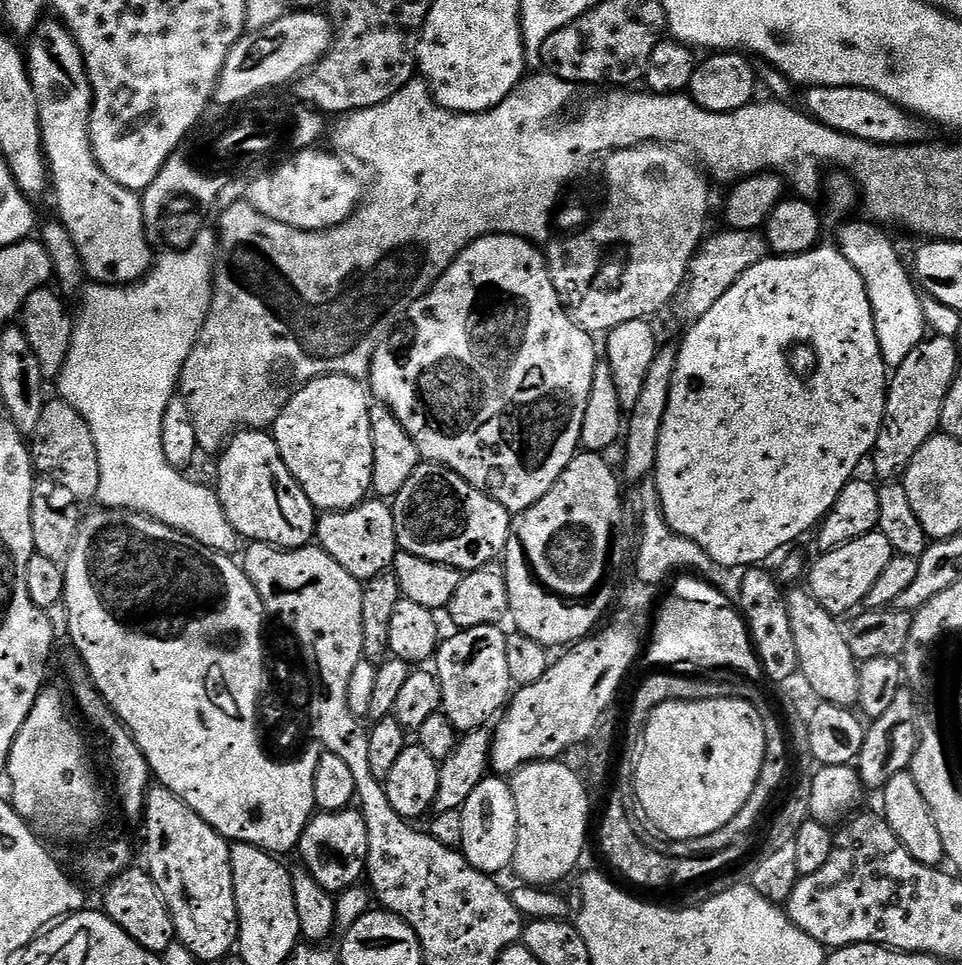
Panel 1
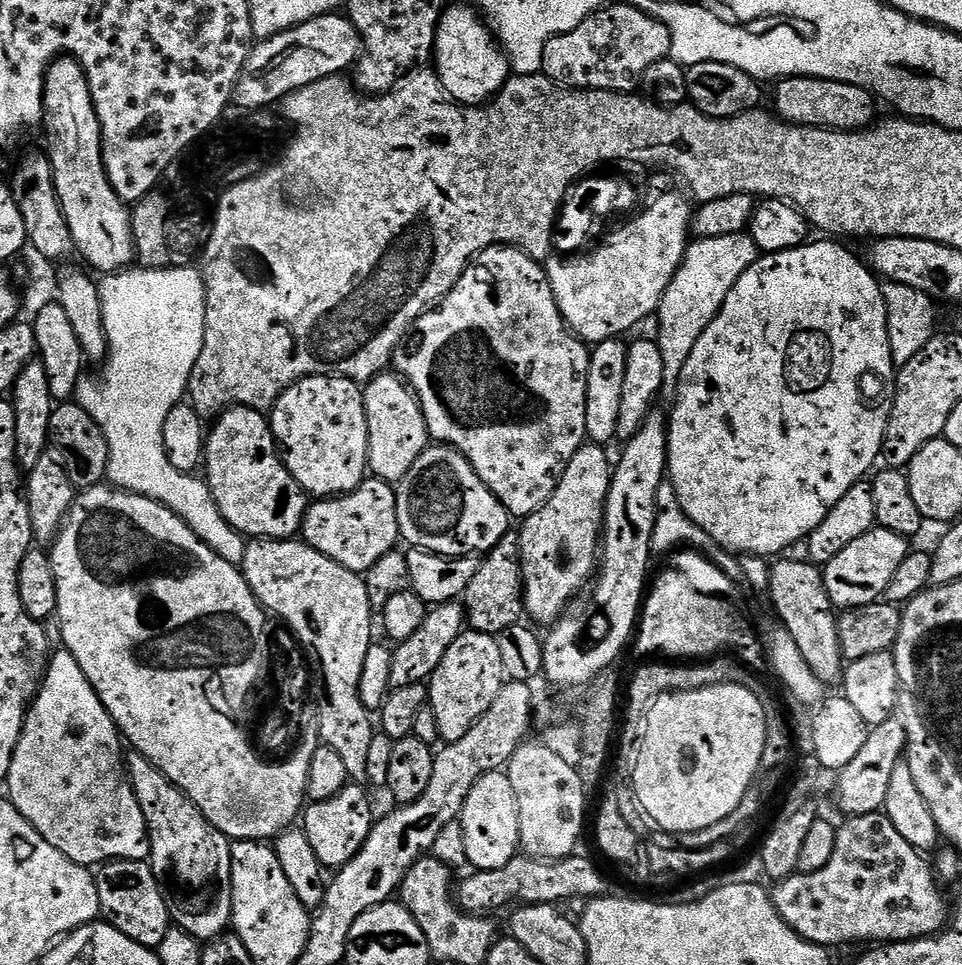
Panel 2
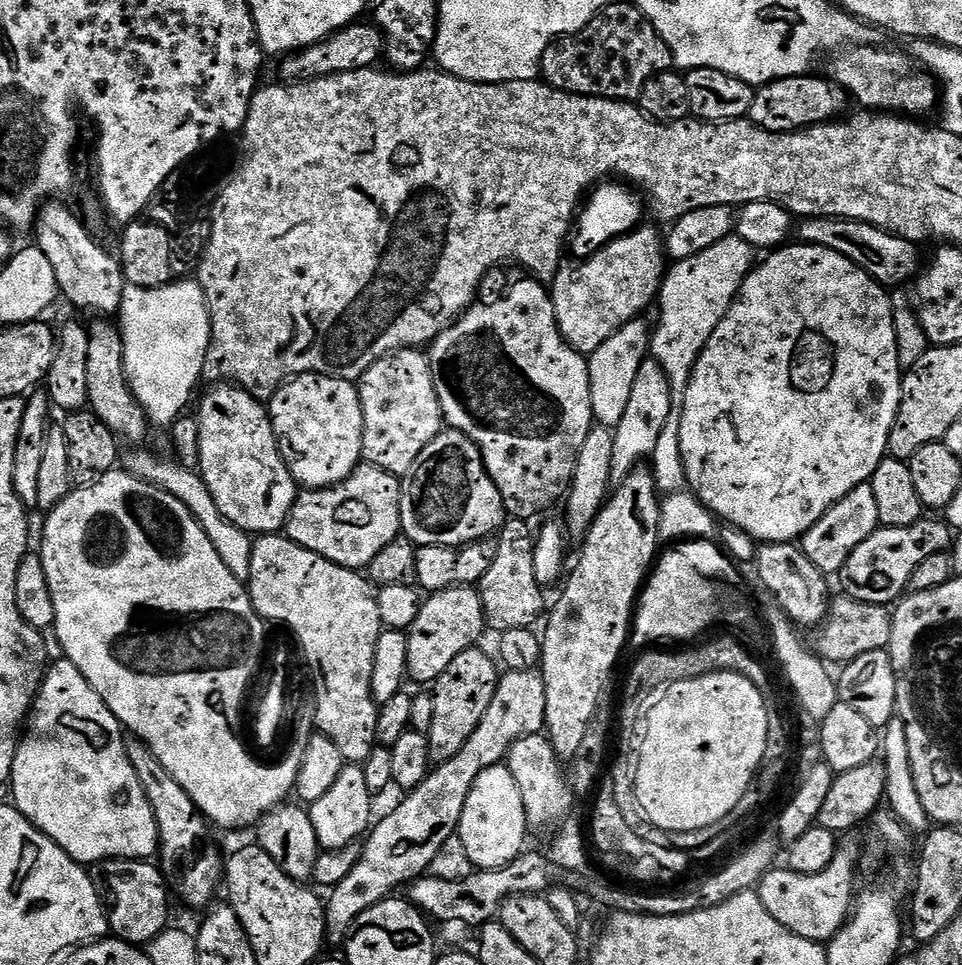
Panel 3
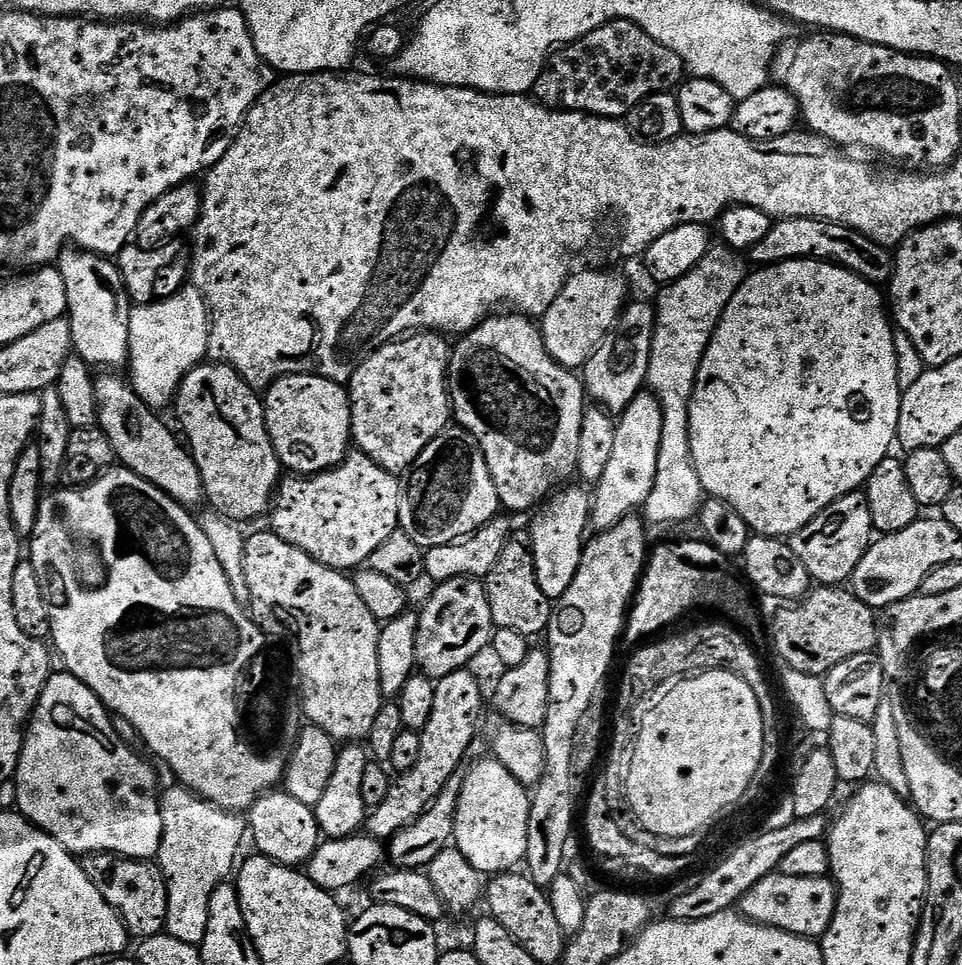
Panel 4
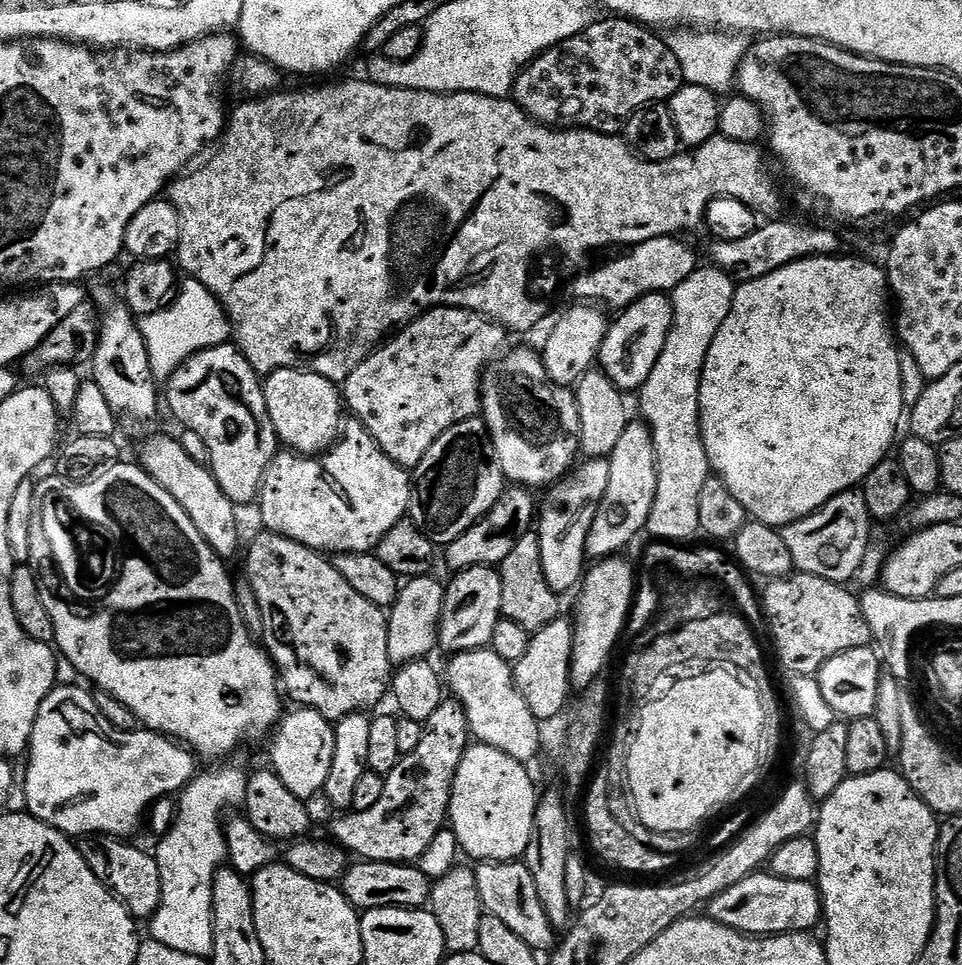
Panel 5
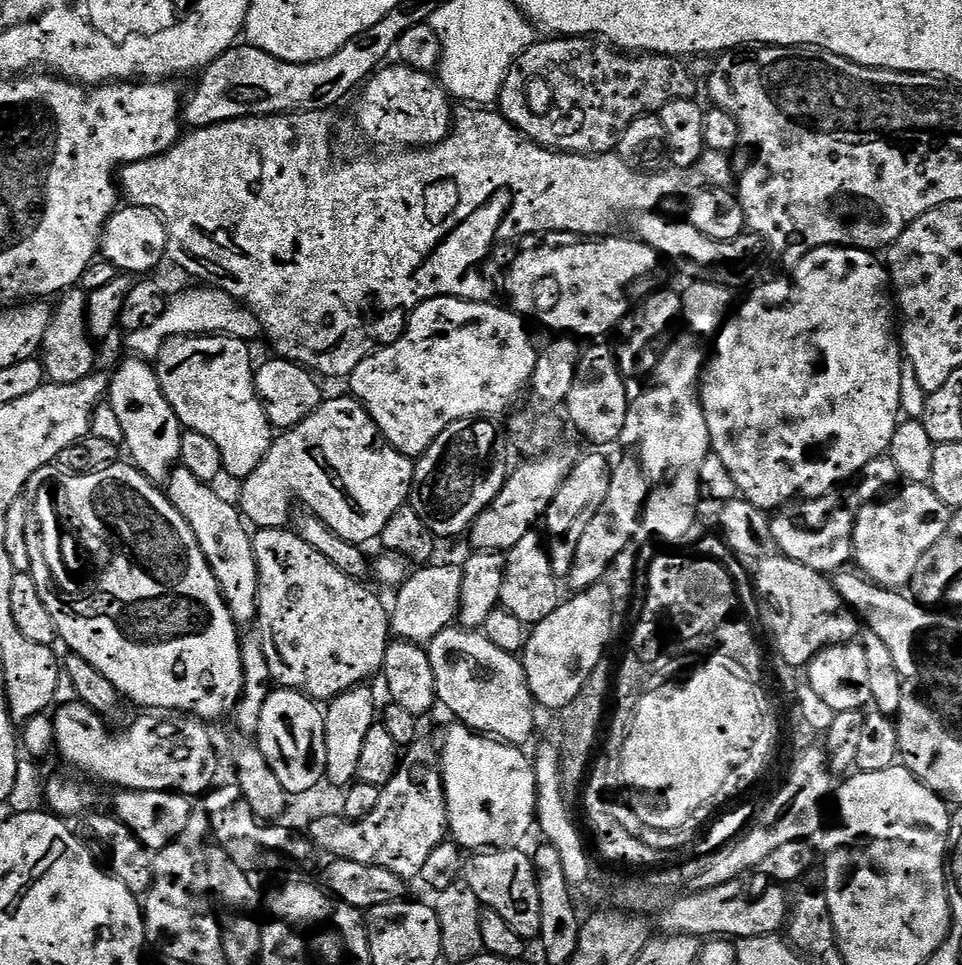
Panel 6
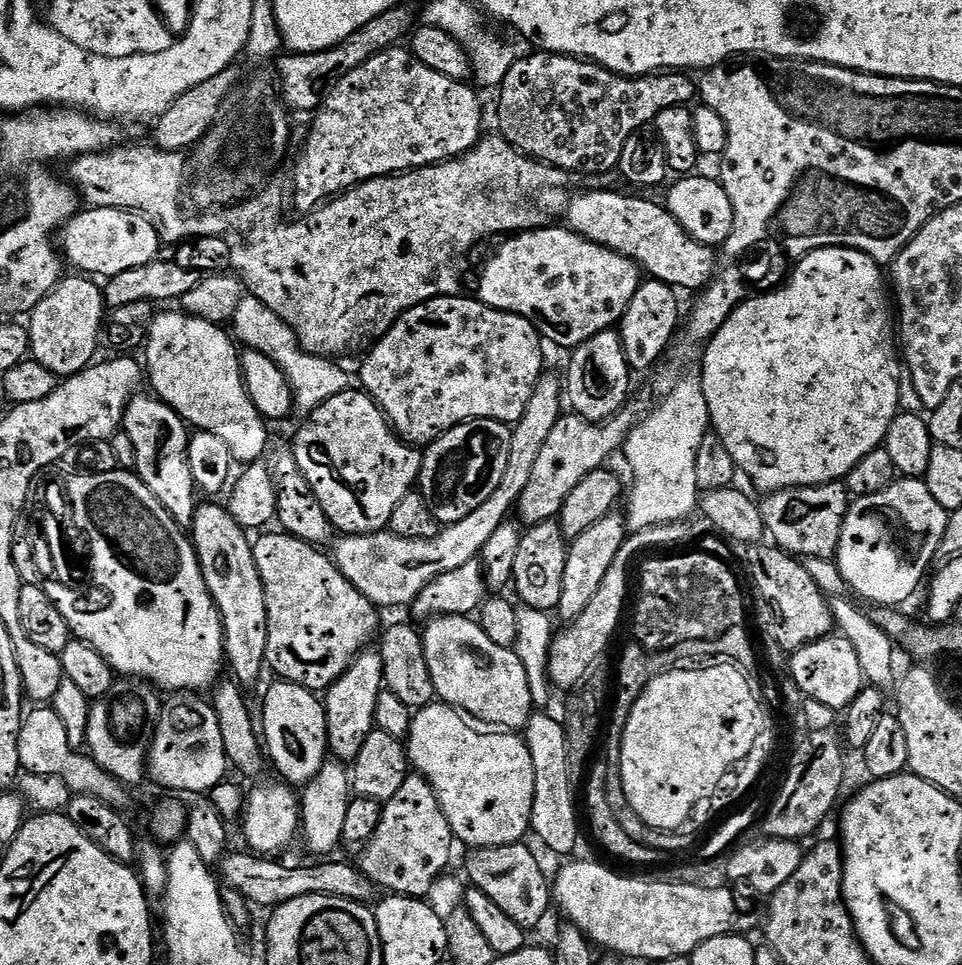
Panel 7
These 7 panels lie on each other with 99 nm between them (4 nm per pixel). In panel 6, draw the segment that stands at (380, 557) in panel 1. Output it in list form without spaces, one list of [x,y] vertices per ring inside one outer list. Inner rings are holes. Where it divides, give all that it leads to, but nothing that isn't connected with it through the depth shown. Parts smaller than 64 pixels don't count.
[[[345,394],[333,400],[325,399],[305,420],[293,428],[281,431],[273,439],[270,450],[262,462],[239,485],[240,500],[238,507],[247,523],[262,528],[288,528],[288,515],[292,512],[292,503],[301,500],[307,511],[322,518],[338,538],[354,542],[361,546],[379,541],[386,522],[394,518],[396,511],[409,503],[414,475],[414,460],[403,456],[378,430],[374,418],[359,404],[355,396]]]

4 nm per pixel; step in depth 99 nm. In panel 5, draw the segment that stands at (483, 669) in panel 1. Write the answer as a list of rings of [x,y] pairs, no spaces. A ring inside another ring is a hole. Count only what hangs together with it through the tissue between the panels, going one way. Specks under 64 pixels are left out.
[[[445,698],[423,726],[422,742],[410,754],[401,756],[398,766],[384,777],[381,800],[370,810],[337,815],[340,817],[332,824],[331,839],[361,861],[416,862],[434,836],[446,828],[452,783],[464,751],[470,747],[466,710],[455,698]]]

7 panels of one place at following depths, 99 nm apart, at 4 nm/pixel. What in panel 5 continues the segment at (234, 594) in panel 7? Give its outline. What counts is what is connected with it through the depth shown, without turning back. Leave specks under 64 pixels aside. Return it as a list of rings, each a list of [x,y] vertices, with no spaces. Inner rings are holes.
[[[152,436],[140,448],[138,463],[174,502],[186,510],[190,522],[202,534],[205,542],[216,551],[217,556],[229,558],[236,552],[236,547],[240,544],[240,532],[236,529],[237,505],[233,504],[226,494],[218,486],[218,482],[212,477],[211,471],[205,465],[194,462],[186,450],[182,450],[179,439],[168,436]]]

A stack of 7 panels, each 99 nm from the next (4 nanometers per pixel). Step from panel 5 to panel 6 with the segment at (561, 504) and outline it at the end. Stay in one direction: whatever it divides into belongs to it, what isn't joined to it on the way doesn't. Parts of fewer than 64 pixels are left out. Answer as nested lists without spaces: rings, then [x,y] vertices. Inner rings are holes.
[[[592,450],[589,456],[581,455],[577,459],[574,470],[570,470],[566,482],[562,482],[558,494],[554,494],[554,502],[550,502],[548,507],[546,543],[557,578],[566,578],[570,574],[572,559],[578,550],[578,542],[586,526],[590,526],[594,514],[598,514],[602,502],[606,502],[606,490],[610,490],[612,464],[600,452],[603,451]]]

